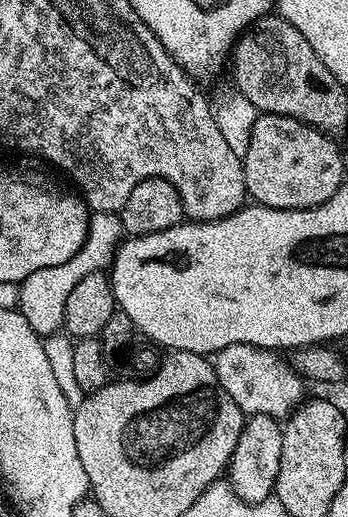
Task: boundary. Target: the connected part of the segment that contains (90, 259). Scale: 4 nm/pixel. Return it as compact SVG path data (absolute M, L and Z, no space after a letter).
M93 212L89 218L89 237L84 246L75 254L75 258L67 258L59 266L47 266L43 270L35 270L25 280L21 281L19 310L23 318L35 330L37 335L44 338L53 333L60 333L65 322L67 310L67 294L87 274L108 269L113 262L113 256L123 243L123 229L120 215L116 212Z

